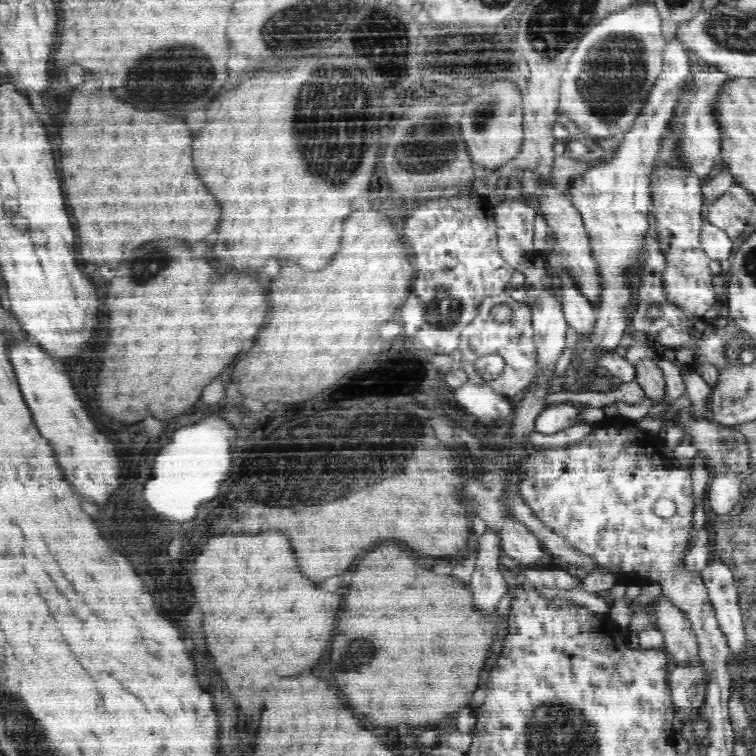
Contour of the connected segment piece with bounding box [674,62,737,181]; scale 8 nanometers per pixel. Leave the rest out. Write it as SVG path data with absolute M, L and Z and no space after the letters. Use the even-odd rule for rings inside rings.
M704 62L696 72L694 88L690 92L686 92L682 104L678 104L675 108L676 124L674 124L674 129L682 131L686 161L703 181L717 170L715 158L721 152L723 132L721 120L718 119L720 92L724 90L726 82L732 82L736 78L737 76L734 76L734 74L722 71L718 65Z

